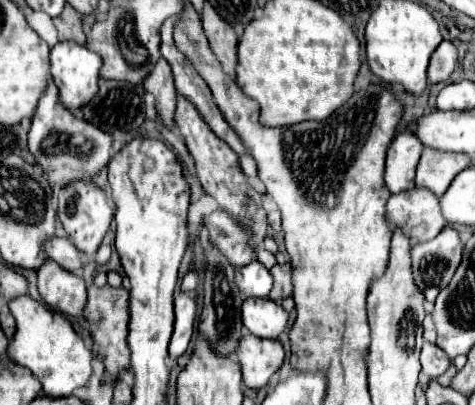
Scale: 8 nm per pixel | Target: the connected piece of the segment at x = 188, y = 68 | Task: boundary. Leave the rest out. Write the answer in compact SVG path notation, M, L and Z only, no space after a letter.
M174 17L174 19L168 19L166 23L164 23L164 27L162 27L162 47L160 47L160 51L162 51L162 57L170 63L170 67L172 67L172 73L174 73L174 85L176 85L176 93L180 95L180 97L186 97L190 103L194 103L194 107L198 109L198 113L202 115L202 119L206 121L206 125L222 139L222 141L226 141L228 145L230 145L230 149L234 151L234 153L238 153L238 155L242 155L242 153L248 153L246 151L246 147L242 145L242 141L238 139L238 135L230 129L230 125L224 121L224 117L222 117L222 113L218 111L218 107L216 107L216 103L214 103L214 99L212 99L212 95L210 95L210 87L206 85L206 81L204 79L200 79L200 75L198 75L198 71L194 69L194 65L192 65L192 61L182 53L182 51L178 51L178 47L174 45L174 39L172 39L172 35L174 35L174 25L178 23L180 19L178 17Z

